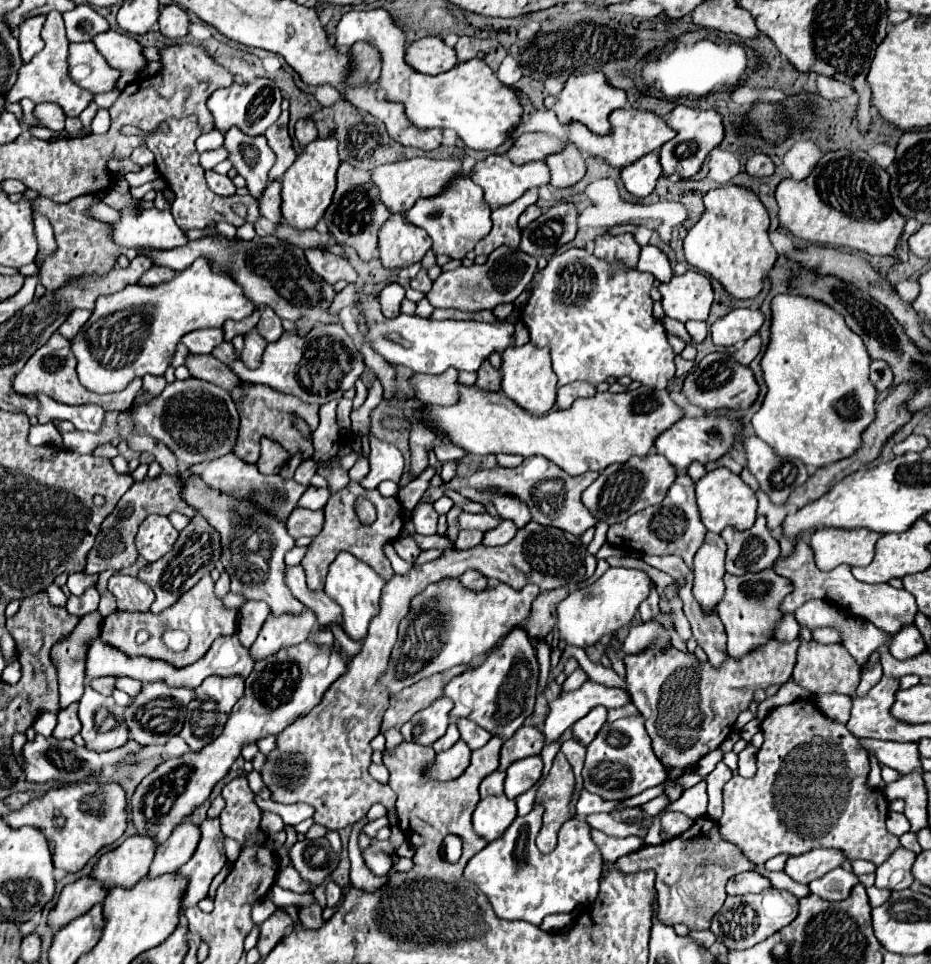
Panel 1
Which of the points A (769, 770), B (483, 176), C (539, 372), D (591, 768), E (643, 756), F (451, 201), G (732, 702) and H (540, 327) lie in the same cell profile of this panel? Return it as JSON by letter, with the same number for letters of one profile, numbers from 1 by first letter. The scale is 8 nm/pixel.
{"A":1,"B":2,"C":3,"D":4,"E":4,"F":5,"G":6,"H":7}

